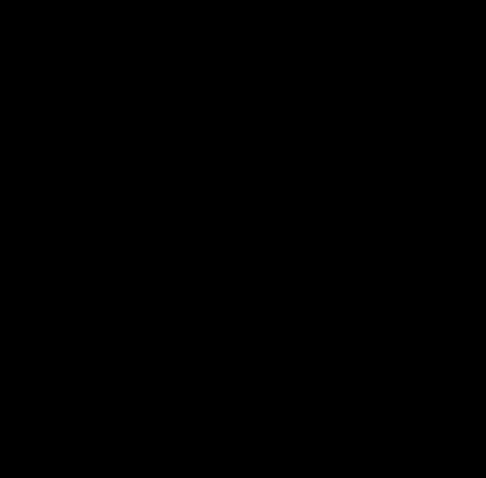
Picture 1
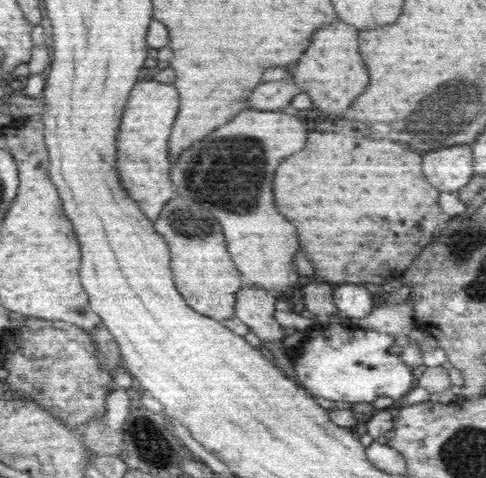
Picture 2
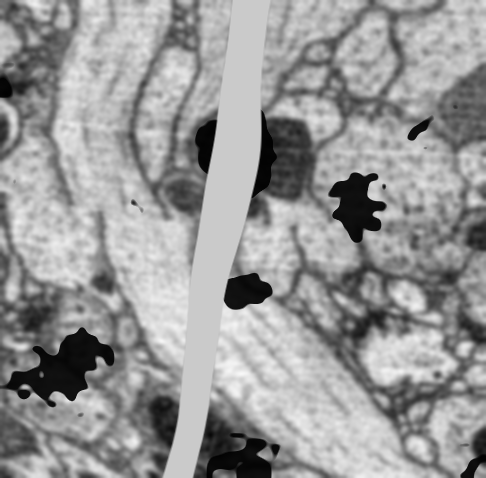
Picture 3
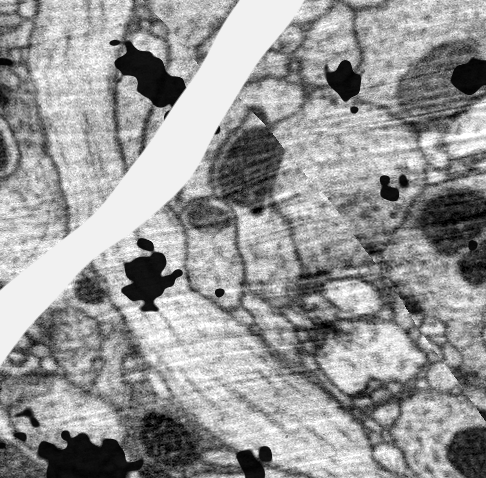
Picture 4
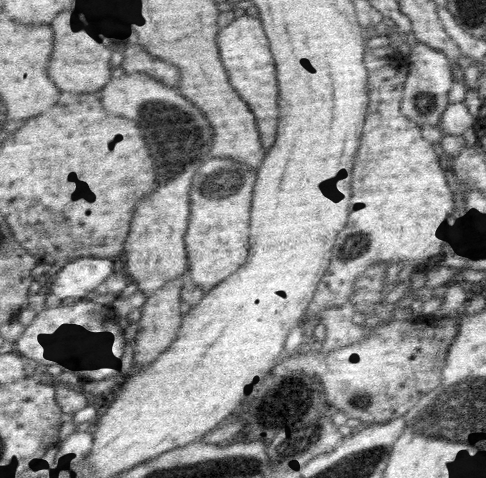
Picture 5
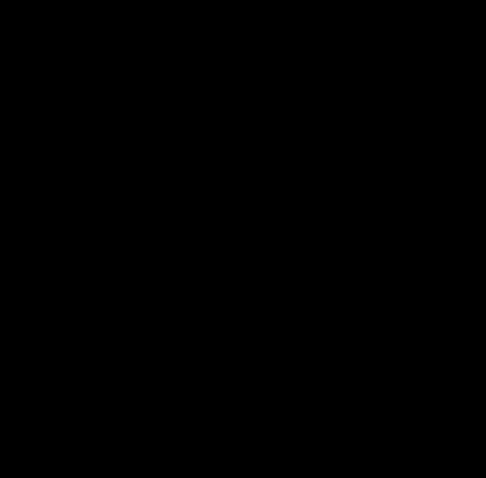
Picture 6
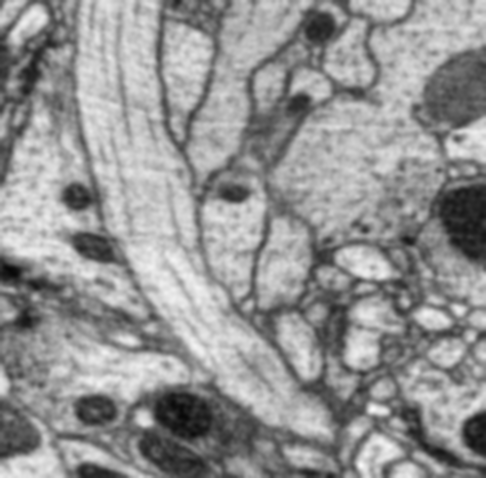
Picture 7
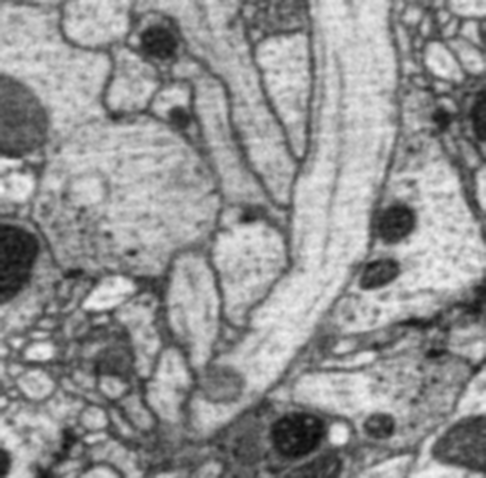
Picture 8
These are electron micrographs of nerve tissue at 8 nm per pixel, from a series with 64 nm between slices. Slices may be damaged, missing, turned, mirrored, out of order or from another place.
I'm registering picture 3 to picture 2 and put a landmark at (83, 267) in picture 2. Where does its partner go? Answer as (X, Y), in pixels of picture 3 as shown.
(108, 236)

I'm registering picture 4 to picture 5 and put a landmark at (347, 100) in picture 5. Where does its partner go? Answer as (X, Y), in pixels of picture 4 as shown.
(62, 136)

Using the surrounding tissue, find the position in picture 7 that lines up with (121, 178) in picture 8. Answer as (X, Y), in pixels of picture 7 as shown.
(358, 152)

